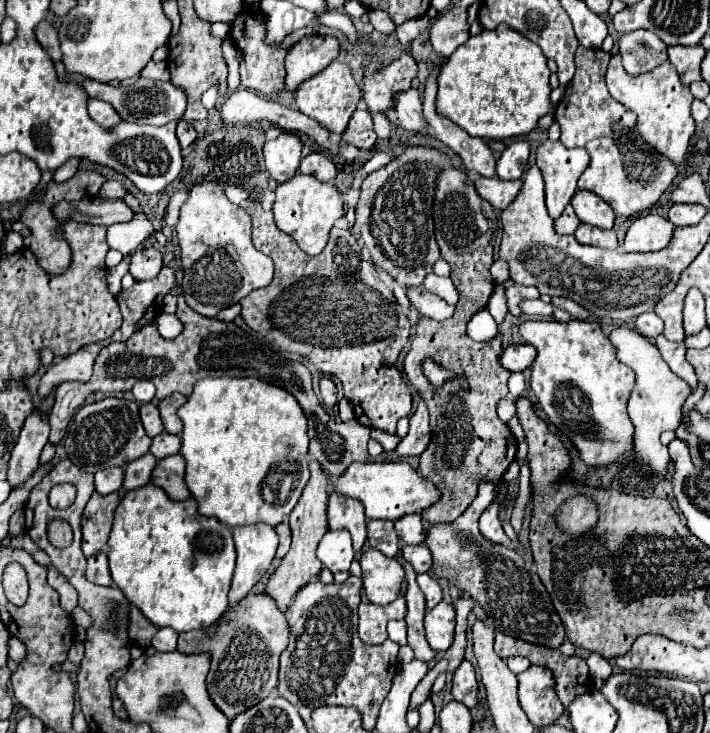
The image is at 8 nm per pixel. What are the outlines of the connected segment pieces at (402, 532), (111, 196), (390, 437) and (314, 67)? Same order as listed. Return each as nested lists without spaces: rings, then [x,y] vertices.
[[[408,514],[396,520],[396,532],[402,544],[420,544],[424,542],[424,526],[420,514]]]
[[[108,180],[108,182],[104,182],[104,186],[102,186],[98,196],[104,198],[104,200],[120,200],[124,194],[126,194],[126,188],[120,182]]]
[[[372,430],[372,438],[382,444],[384,452],[392,452],[396,448],[396,444],[400,442],[400,438],[396,434],[388,434],[388,432],[382,432],[382,430]]]
[[[310,34],[292,44],[286,54],[286,80],[284,88],[294,92],[304,80],[322,72],[340,54],[340,44],[328,34]]]

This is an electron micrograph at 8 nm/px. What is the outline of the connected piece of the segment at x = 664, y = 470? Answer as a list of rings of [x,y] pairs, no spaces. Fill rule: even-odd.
[[[620,326],[610,332],[610,342],[616,348],[616,356],[620,362],[628,364],[636,372],[636,386],[632,390],[632,396],[628,400],[628,414],[634,422],[636,434],[634,434],[634,444],[636,444],[636,454],[640,456],[642,464],[650,468],[650,472],[656,476],[658,484],[670,482],[670,456],[668,448],[660,444],[660,434],[668,428],[676,428],[680,424],[680,414],[682,414],[682,404],[690,396],[690,386],[680,380],[668,364],[662,360],[658,348],[638,334],[632,328]],[[648,446],[648,448],[646,448]]]

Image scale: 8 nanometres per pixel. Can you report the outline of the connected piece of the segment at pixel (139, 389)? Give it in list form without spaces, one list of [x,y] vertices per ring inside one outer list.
[[[140,380],[132,390],[132,396],[138,404],[144,404],[144,402],[152,402],[154,400],[154,394],[156,394],[156,388],[152,386],[152,382],[148,380]]]

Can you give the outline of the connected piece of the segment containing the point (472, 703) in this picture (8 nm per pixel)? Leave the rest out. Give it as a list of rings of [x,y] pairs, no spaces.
[[[464,660],[456,672],[454,672],[454,678],[452,678],[452,696],[454,700],[466,704],[470,710],[476,708],[478,704],[478,682],[476,682],[476,672],[474,672],[474,666]]]

